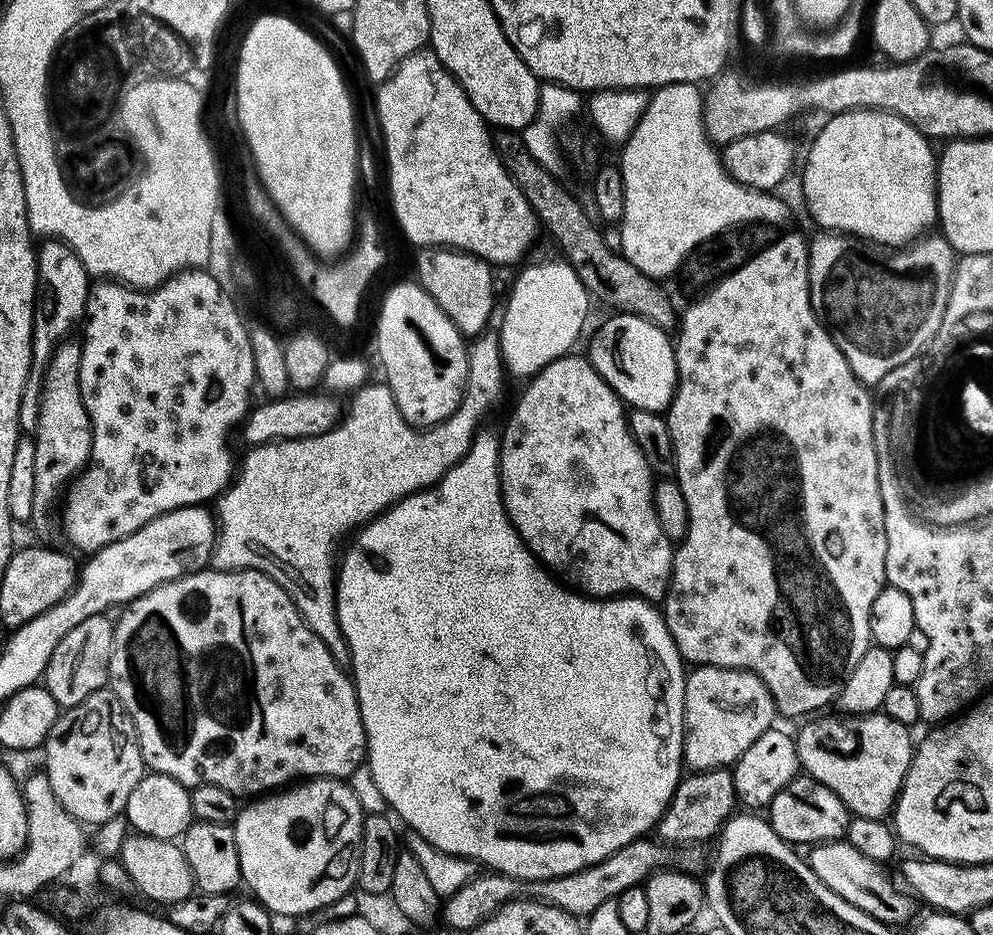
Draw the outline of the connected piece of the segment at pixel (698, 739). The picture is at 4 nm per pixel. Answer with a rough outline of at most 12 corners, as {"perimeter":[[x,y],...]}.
{"perimeter":[[760,676],[684,678],[684,763],[733,765],[777,719]]}

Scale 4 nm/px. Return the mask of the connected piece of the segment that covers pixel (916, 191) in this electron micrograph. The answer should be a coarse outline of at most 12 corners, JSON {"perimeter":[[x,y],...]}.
{"perimeter":[[837,112],[804,164],[819,227],[903,246],[937,223],[929,137]]}

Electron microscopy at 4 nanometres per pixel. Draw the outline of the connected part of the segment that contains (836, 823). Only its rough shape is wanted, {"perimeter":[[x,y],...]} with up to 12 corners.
{"perimeter":[[807,774],[772,799],[766,819],[793,846],[847,833],[838,794]]}

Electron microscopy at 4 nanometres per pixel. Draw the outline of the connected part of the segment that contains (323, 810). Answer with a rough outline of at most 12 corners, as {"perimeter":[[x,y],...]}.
{"perimeter":[[340,778],[236,813],[240,879],[303,918],[355,885],[366,813]]}

